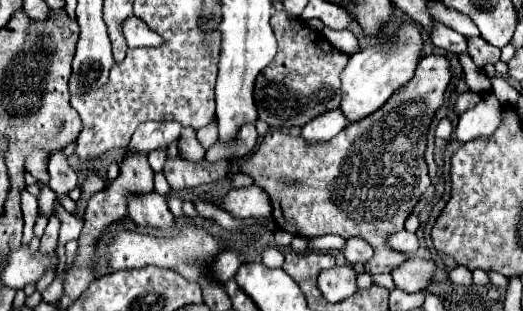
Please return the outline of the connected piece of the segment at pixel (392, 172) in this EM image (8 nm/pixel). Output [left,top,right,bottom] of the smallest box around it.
[240,55,452,275]

